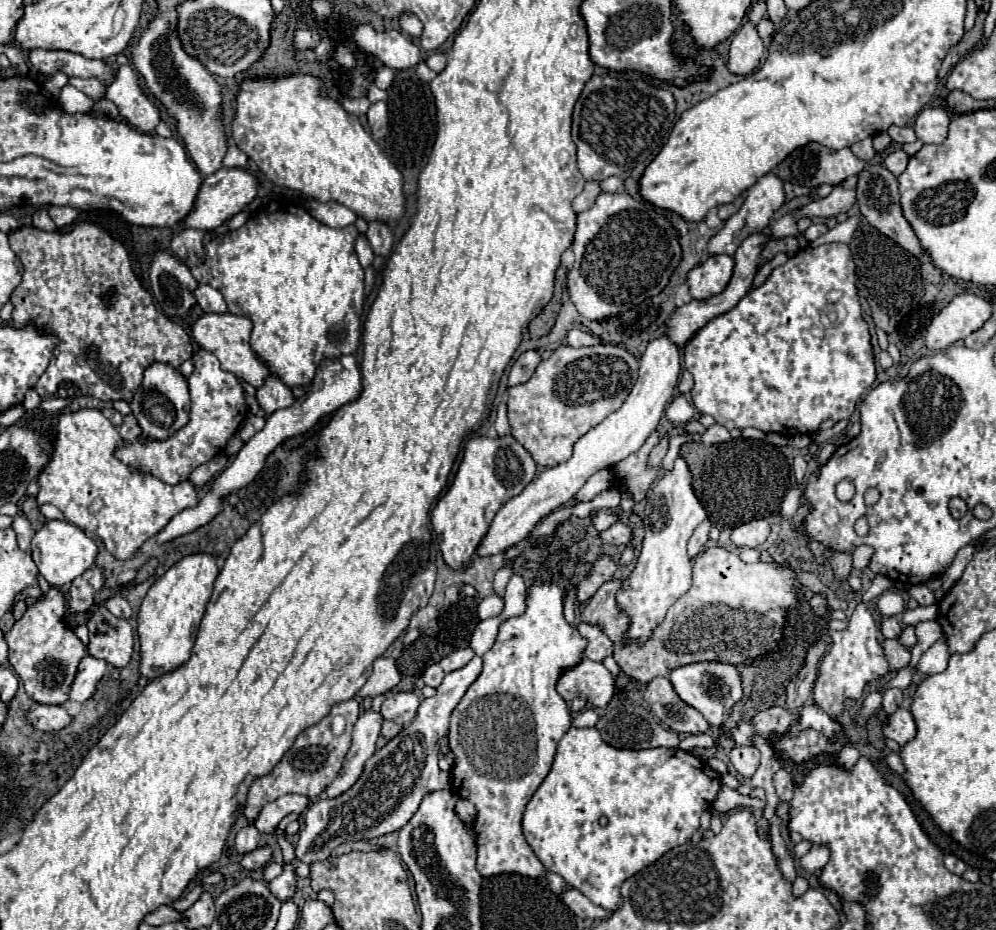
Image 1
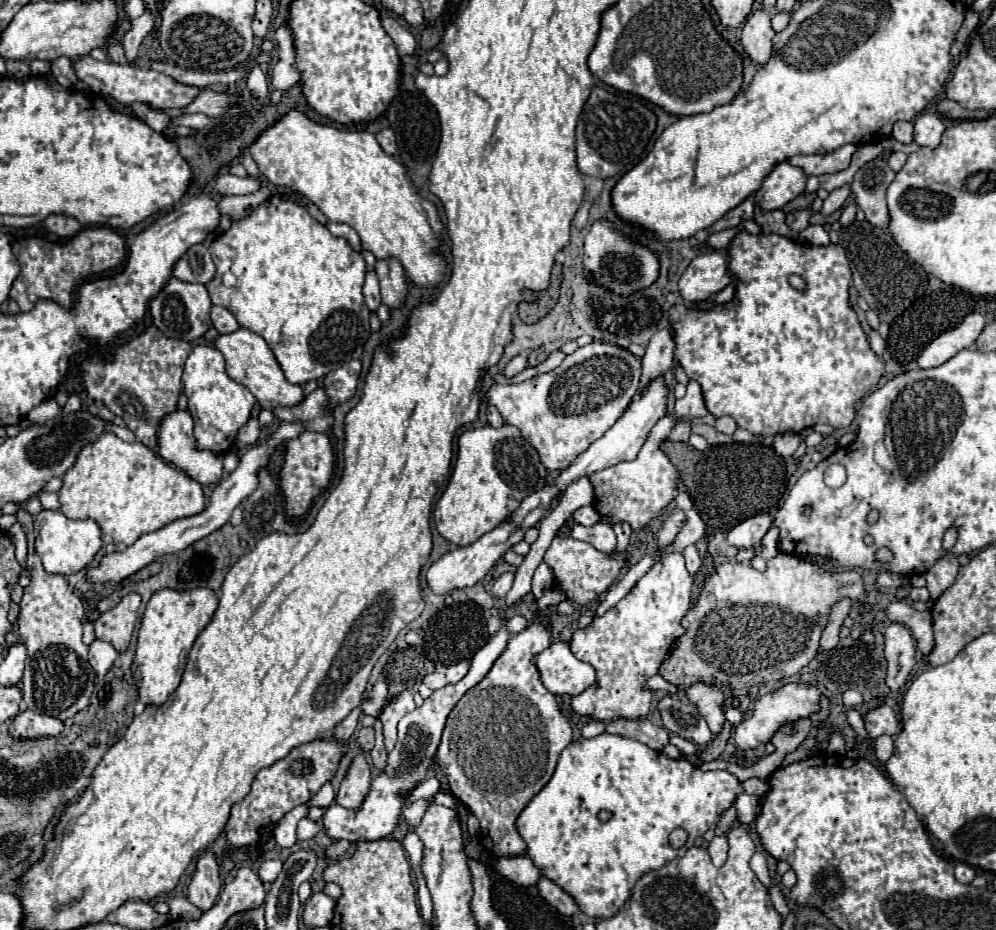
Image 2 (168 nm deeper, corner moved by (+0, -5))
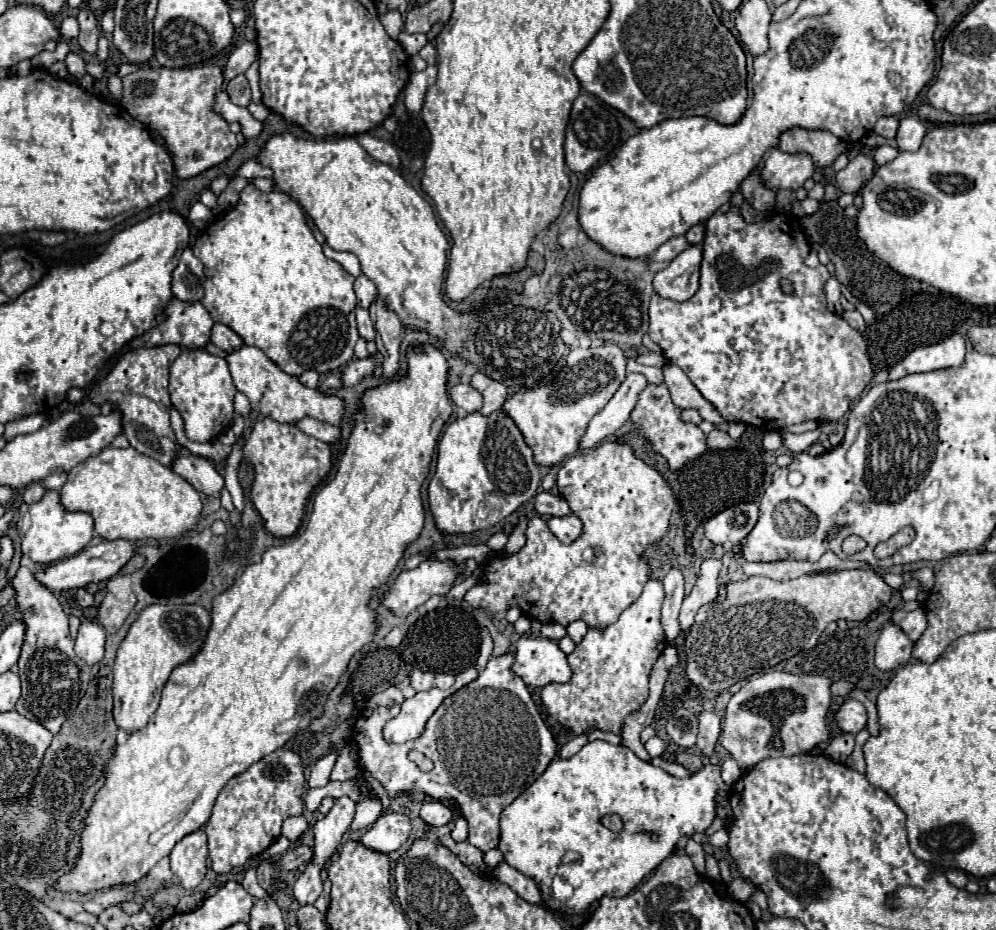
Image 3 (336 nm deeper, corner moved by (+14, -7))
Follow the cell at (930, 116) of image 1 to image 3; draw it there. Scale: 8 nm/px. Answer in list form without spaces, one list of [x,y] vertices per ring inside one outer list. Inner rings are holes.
[[[904,117],[900,121],[898,133],[896,133],[896,143],[900,151],[918,151],[918,147],[922,145],[926,127],[920,123],[920,119],[916,117]]]

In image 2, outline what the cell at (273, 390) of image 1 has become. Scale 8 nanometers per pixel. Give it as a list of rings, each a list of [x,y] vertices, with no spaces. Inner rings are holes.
[[[318,387],[314,393],[306,395],[302,403],[294,407],[276,407],[272,409],[274,417],[280,421],[296,421],[300,419],[308,431],[320,431],[326,433],[332,425],[332,413],[328,411],[328,397],[322,387]]]

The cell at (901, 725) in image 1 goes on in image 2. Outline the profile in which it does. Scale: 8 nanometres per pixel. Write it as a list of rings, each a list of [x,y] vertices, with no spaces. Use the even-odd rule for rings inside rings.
[[[882,705],[882,707],[874,709],[874,711],[870,711],[864,717],[864,723],[866,723],[866,731],[872,737],[880,737],[880,735],[894,737],[894,735],[898,735],[902,731],[902,719],[888,705]]]

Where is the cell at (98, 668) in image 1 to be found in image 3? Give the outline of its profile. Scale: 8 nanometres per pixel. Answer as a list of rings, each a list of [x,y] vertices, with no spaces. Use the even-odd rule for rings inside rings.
[[[86,619],[80,623],[80,629],[78,629],[76,655],[84,659],[88,665],[94,665],[104,657],[104,641],[106,641],[106,633],[102,625]]]

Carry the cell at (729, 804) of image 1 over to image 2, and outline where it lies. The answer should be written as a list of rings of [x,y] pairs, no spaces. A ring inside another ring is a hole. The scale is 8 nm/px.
[[[732,805],[732,807],[728,807],[728,809],[722,813],[722,819],[720,819],[718,825],[716,825],[716,835],[726,833],[734,823],[736,823],[736,807]]]

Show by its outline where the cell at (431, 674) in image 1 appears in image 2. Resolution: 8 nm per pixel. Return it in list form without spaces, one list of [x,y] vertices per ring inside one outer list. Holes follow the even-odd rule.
[[[434,671],[434,673],[428,673],[424,679],[422,679],[432,691],[436,691],[436,689],[442,689],[444,685],[448,685],[448,681],[446,681],[446,677],[444,677],[444,673],[438,673],[438,671]]]

